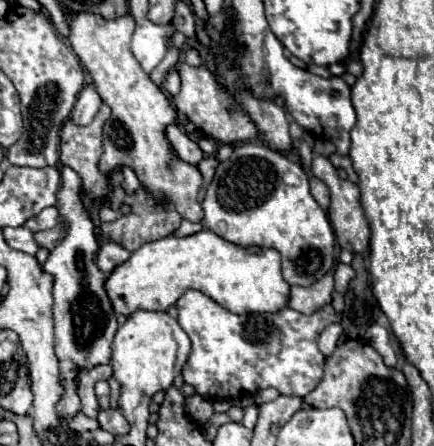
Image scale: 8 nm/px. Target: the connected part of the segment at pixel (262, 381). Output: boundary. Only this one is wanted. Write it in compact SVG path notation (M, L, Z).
M187 290L177 300L177 310L179 324L191 338L191 356L183 366L185 382L191 384L197 394L207 396L211 400L235 400L245 394L255 394L257 390L269 387L277 388L281 395L305 396L323 378L325 358L317 348L317 338L327 326L327 322L339 322L331 306L323 306L321 310L309 316L291 308L283 308L281 312L276 313L233 314L221 308L217 302L213 302L199 290Z

